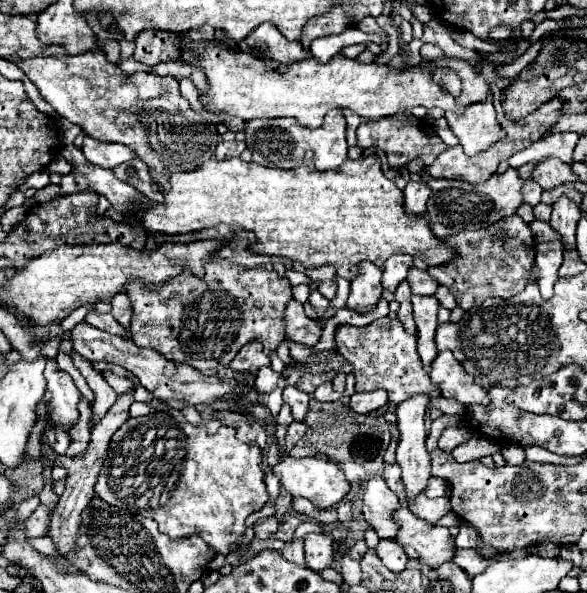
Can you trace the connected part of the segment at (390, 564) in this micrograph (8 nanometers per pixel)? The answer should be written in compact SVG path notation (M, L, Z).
M379 540L379 544L375 546L375 552L379 560L393 572L401 572L407 564L407 556L405 552L401 552L401 546L393 544L391 540Z

